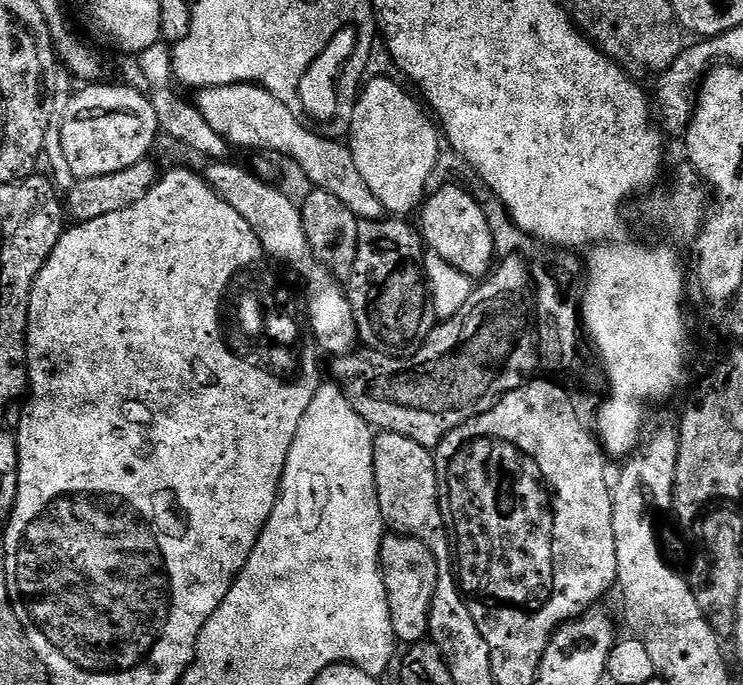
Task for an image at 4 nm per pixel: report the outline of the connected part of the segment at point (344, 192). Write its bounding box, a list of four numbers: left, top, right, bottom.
[195,84,385,220]

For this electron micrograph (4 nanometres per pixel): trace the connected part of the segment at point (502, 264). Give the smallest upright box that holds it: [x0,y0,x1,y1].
[331,256,542,450]

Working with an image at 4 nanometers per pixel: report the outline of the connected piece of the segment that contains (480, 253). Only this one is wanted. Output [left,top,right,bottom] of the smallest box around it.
[418,184,498,282]

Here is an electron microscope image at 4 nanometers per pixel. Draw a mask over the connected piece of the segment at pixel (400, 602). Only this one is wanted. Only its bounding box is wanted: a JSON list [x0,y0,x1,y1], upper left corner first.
[380,535,438,646]

